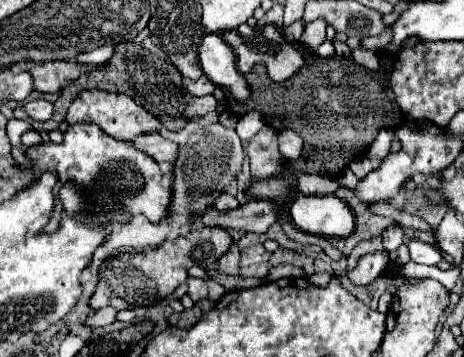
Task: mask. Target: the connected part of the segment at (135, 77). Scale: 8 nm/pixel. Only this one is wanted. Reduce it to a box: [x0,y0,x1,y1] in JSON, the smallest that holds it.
[36,43,216,133]

